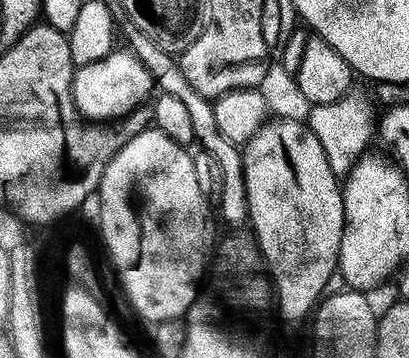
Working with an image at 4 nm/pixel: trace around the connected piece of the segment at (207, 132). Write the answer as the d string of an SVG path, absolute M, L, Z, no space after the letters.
M143 33L143 41L139 45L130 45L130 52L134 53L142 61L142 65L149 70L160 92L171 94L182 101L186 106L191 124L193 125L194 140L196 144L213 155L217 160L217 165L221 167L222 191L217 199L217 205L221 211L222 219L231 227L245 225L248 220L248 197L245 195L244 163L242 150L224 138L217 127L215 106L199 92L193 91L189 81L179 67L179 62L172 54L157 47L147 35Z

